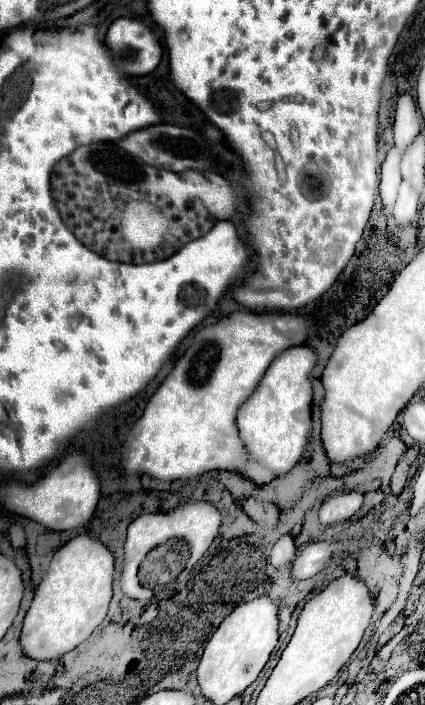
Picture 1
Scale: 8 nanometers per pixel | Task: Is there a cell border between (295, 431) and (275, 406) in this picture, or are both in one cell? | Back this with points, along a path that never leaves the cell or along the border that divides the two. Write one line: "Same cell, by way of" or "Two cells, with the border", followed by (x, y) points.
Same cell, by way of (282, 421)

